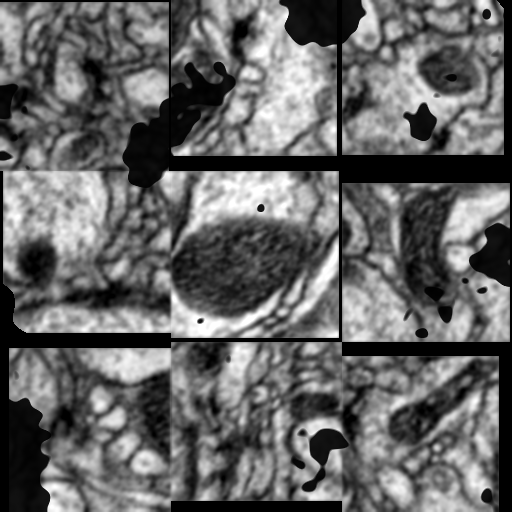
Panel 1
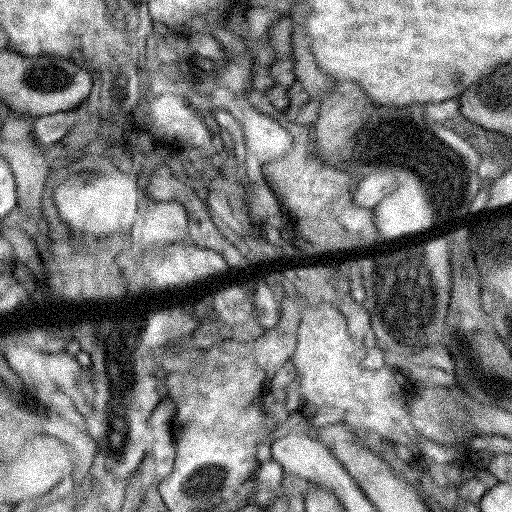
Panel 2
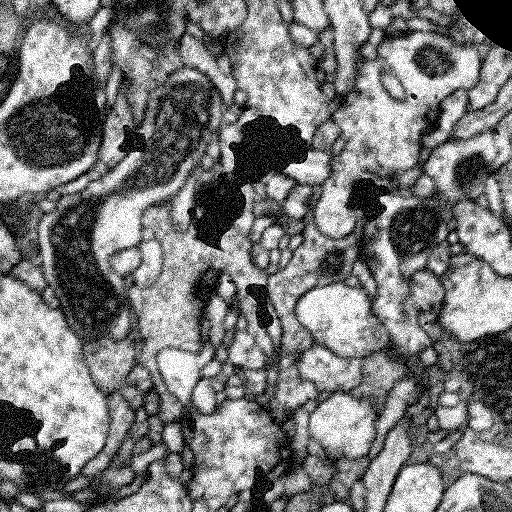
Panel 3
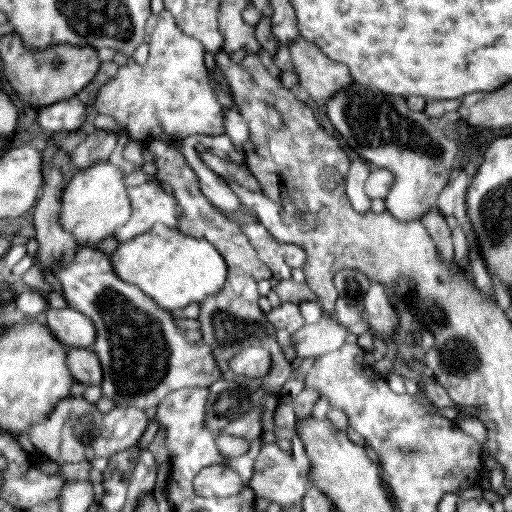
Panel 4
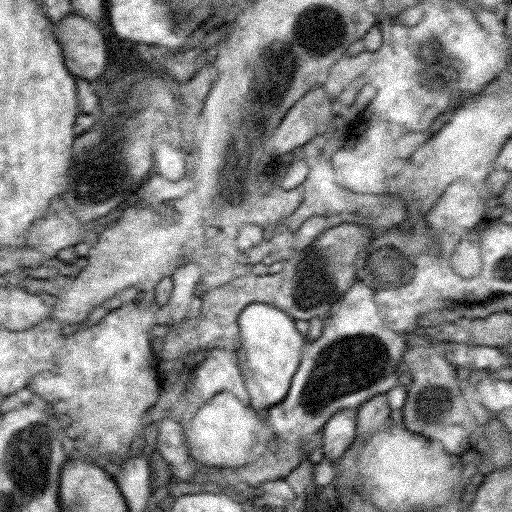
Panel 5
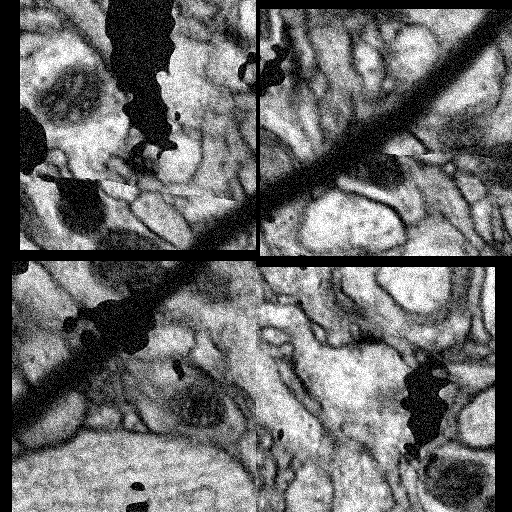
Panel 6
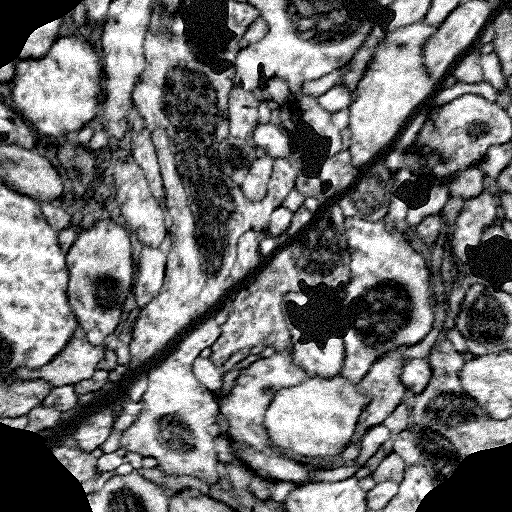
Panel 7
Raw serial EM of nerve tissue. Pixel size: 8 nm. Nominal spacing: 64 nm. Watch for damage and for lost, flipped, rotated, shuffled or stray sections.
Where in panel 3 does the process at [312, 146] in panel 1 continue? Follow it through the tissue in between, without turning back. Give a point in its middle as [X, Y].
[277, 188]

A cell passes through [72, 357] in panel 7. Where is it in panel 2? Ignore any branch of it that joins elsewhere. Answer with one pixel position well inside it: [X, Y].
[343, 116]

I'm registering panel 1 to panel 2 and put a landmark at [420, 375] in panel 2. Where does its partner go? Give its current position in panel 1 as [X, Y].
[221, 35]

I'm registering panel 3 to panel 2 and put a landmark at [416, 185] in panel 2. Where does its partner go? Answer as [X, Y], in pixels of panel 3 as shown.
[98, 239]

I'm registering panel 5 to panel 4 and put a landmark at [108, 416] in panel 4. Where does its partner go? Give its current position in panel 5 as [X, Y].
[415, 379]

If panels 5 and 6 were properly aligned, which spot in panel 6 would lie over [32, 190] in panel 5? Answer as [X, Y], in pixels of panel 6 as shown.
[207, 469]

